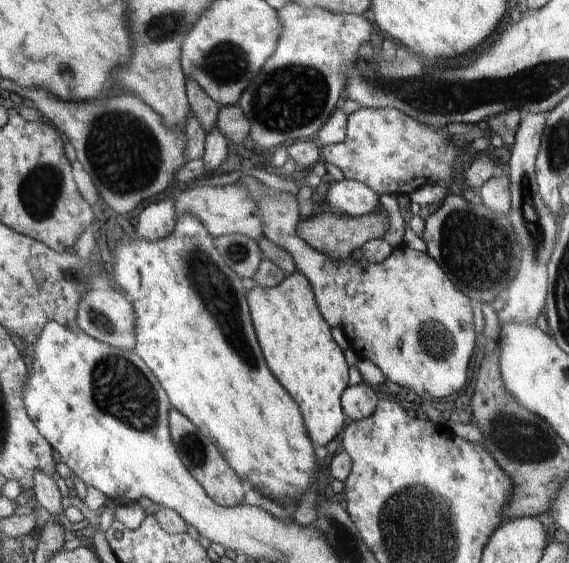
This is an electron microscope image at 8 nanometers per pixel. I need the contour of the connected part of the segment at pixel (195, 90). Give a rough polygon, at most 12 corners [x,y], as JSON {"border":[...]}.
{"border":[[186,76],[190,110],[205,132],[217,122],[221,105]]}

